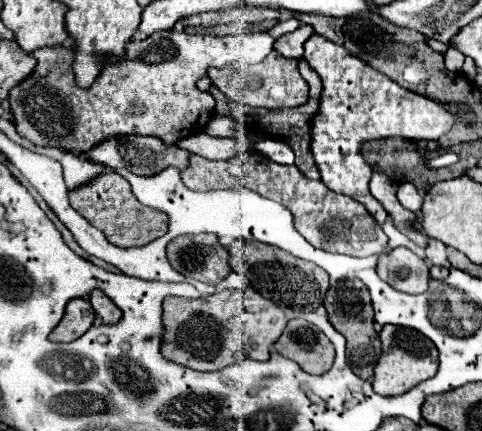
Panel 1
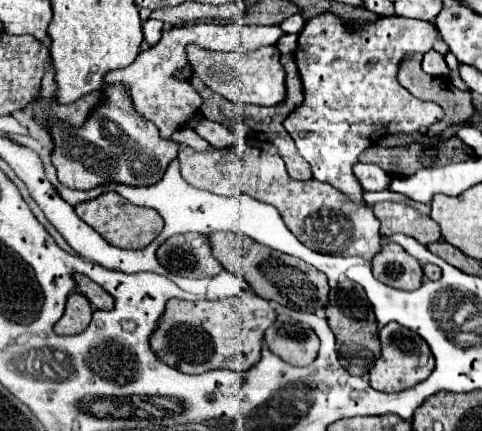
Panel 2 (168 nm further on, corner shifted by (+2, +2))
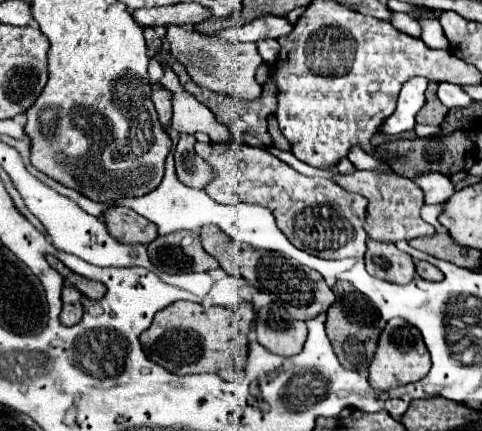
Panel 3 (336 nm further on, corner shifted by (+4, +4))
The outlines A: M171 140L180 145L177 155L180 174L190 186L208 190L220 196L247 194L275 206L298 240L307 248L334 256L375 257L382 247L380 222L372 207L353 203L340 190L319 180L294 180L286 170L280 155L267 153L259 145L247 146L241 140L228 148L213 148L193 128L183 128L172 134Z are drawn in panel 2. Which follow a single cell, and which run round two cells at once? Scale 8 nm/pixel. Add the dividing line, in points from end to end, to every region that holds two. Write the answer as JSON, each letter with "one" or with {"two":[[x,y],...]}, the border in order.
{"A":{"two":[[181,146],[189,146],[197,151],[213,148]]}}

